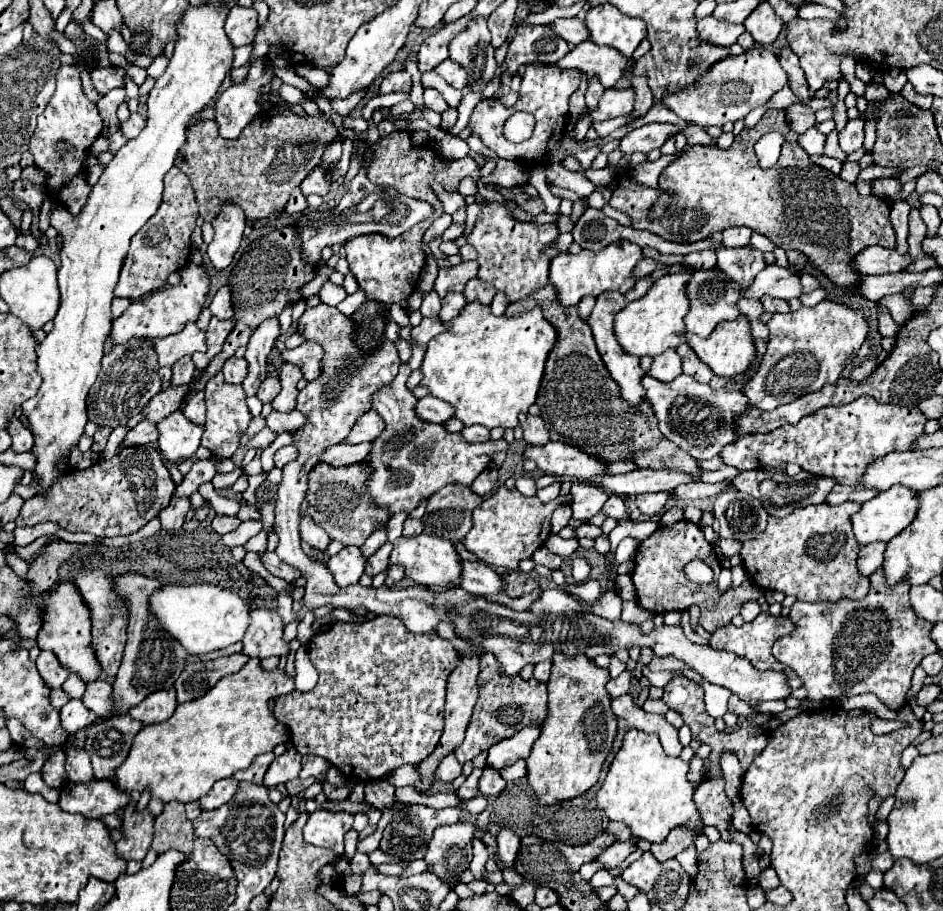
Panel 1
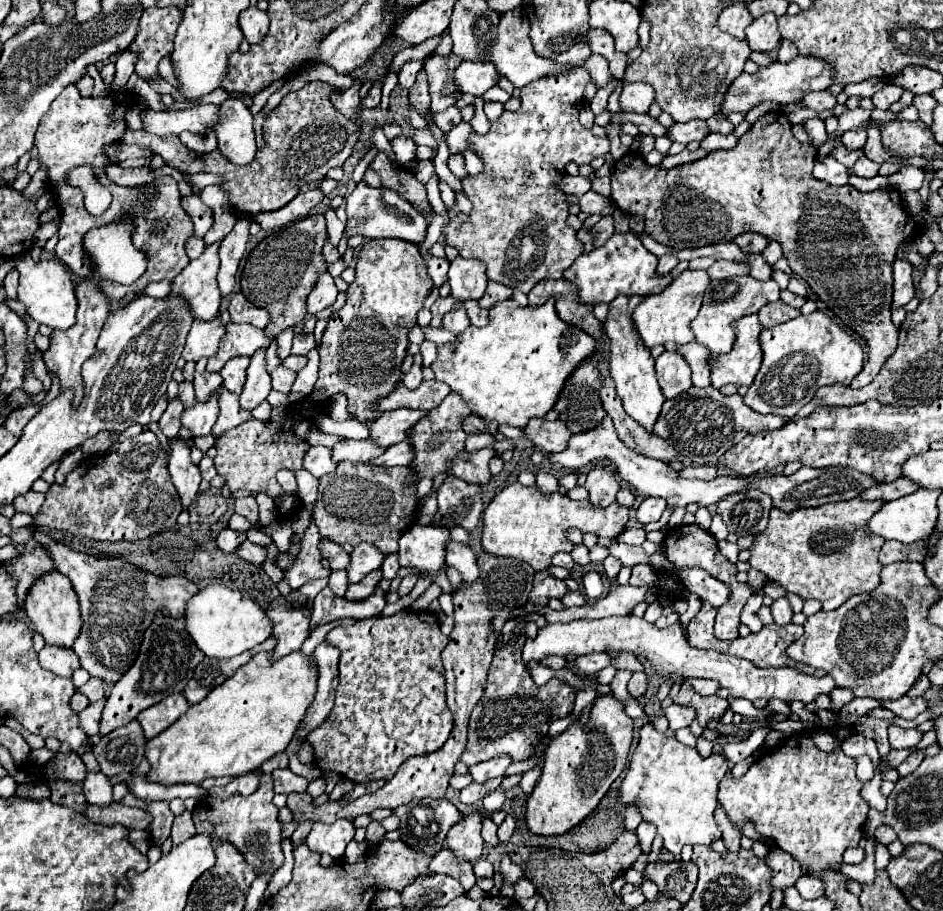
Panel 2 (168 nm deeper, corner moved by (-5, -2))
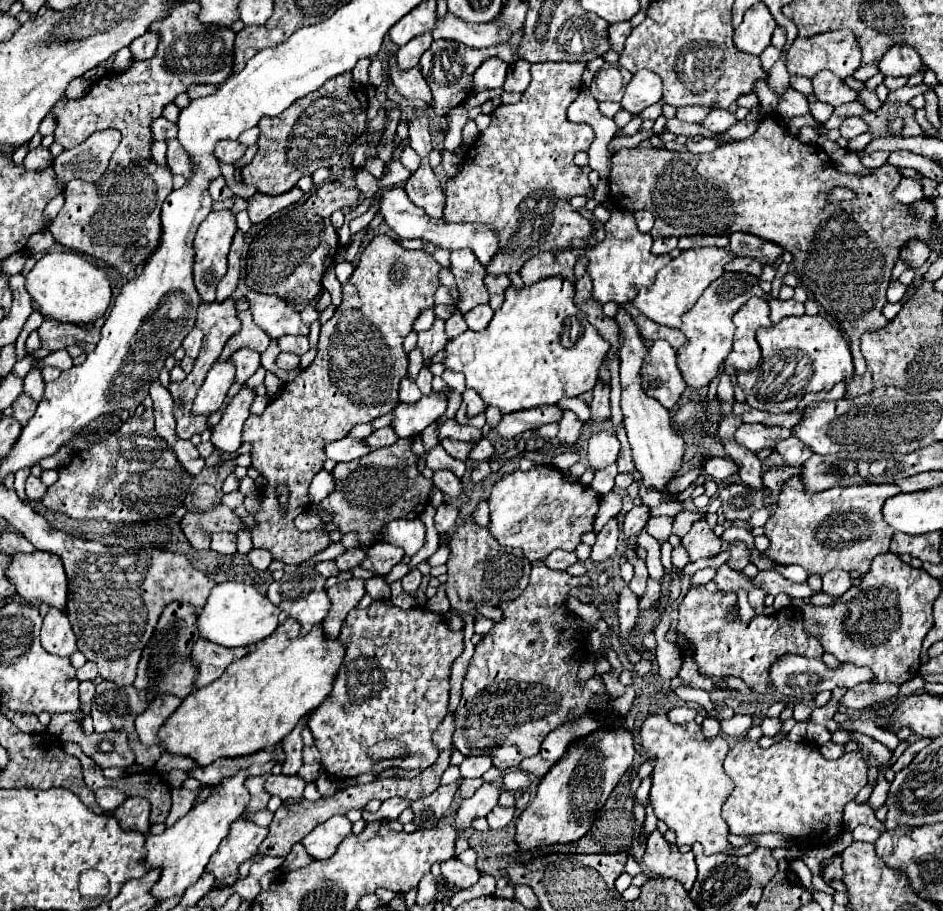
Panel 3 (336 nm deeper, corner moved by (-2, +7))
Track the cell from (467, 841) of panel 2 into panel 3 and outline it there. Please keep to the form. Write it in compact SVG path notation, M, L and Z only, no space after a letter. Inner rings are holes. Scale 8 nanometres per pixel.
M484 783L470 799L464 799L458 815L456 815L456 829L468 829L472 825L472 819L478 815L488 815L488 811L498 805L500 797L500 787L496 783Z

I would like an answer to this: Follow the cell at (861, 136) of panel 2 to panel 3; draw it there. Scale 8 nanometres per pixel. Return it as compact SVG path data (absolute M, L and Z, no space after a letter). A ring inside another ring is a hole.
M846 117L840 125L840 133L844 139L852 139L864 131L868 131L868 125L860 117Z

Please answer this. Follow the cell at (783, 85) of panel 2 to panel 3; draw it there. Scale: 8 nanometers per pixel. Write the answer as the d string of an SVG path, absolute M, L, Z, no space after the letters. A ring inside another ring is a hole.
M846 29L828 31L826 35L814 35L810 39L798 37L788 51L788 73L792 73L792 75L814 77L818 71L828 69L834 75L846 79L846 77L852 77L854 71L860 67L862 67L862 49L858 47L854 33L846 31Z

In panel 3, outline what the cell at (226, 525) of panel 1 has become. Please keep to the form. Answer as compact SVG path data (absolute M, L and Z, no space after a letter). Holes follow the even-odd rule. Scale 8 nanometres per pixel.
M216 533L212 535L212 551L220 555L234 555L236 553L236 535L234 533Z

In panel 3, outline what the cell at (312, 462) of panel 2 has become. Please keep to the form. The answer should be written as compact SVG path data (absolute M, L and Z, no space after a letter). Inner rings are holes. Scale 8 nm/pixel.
M344 437L340 441L328 443L324 449L328 459L334 459L334 461L354 461L358 457L368 455L370 451L372 449L366 447L364 439L354 439L354 437Z

